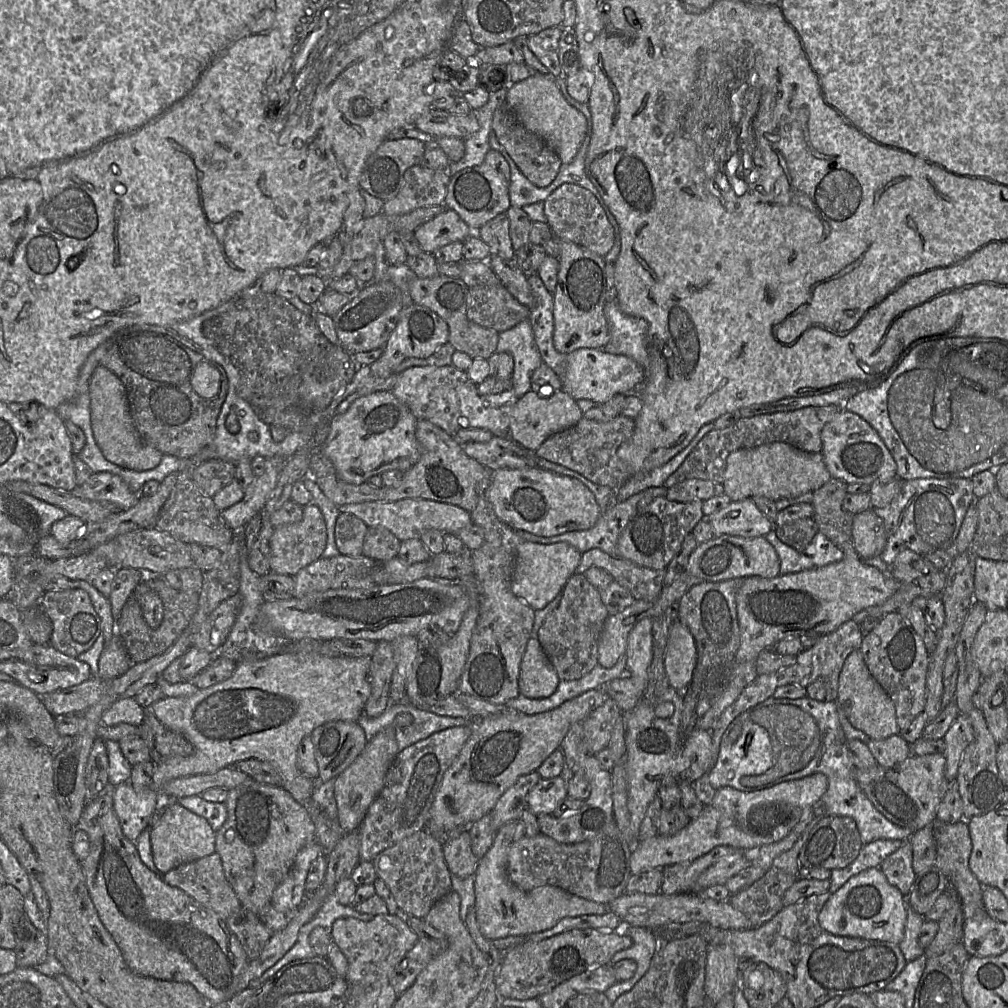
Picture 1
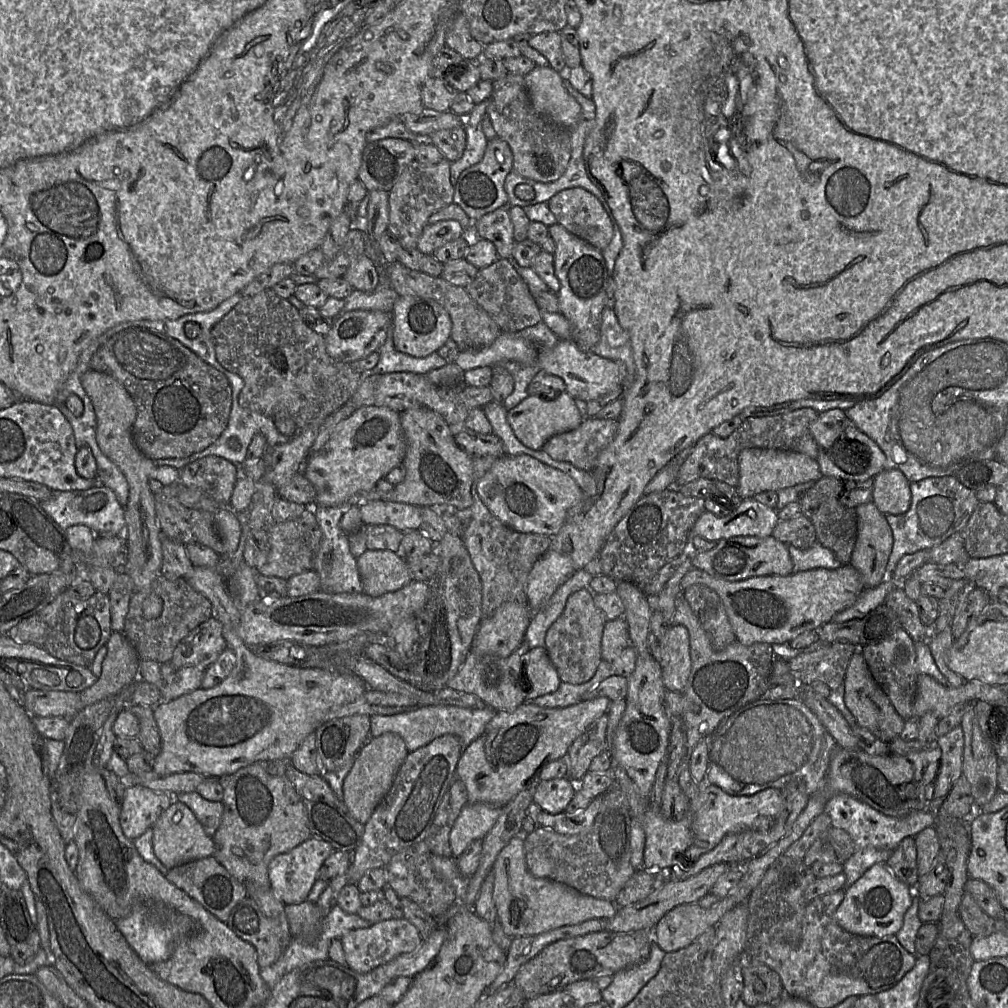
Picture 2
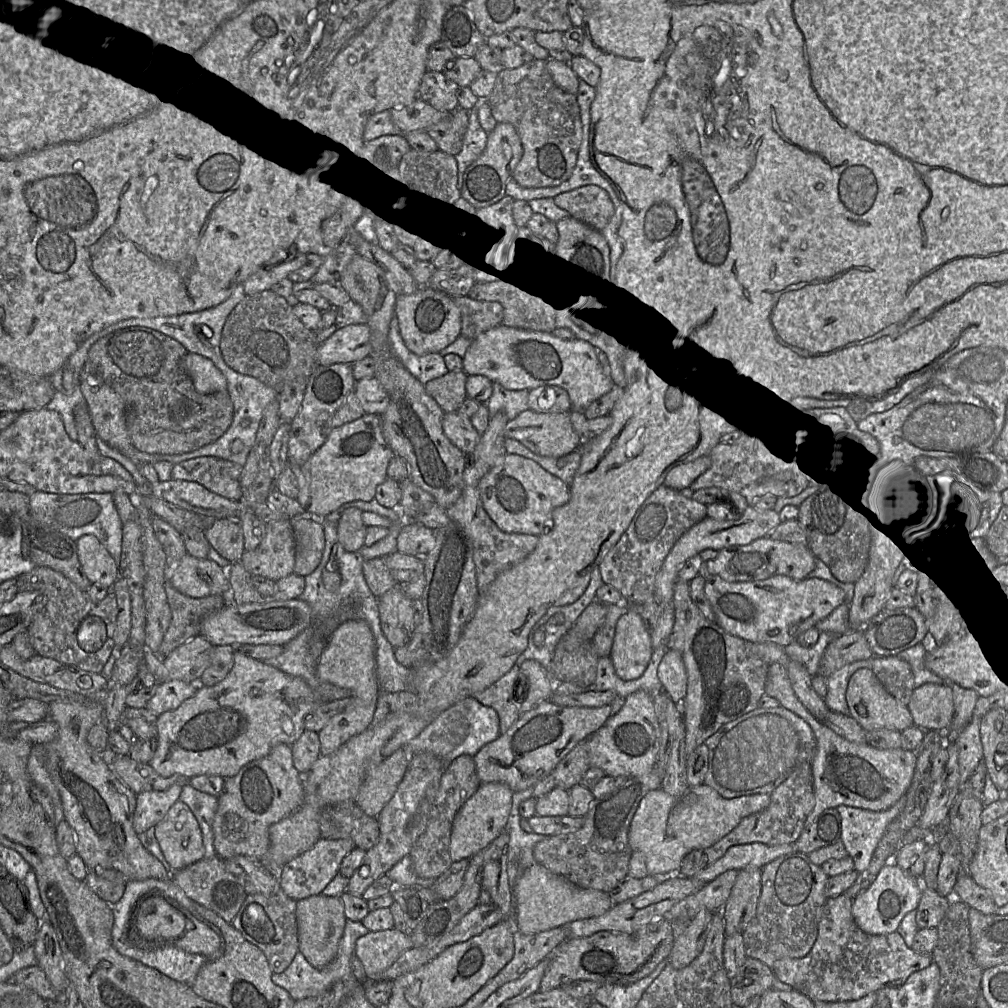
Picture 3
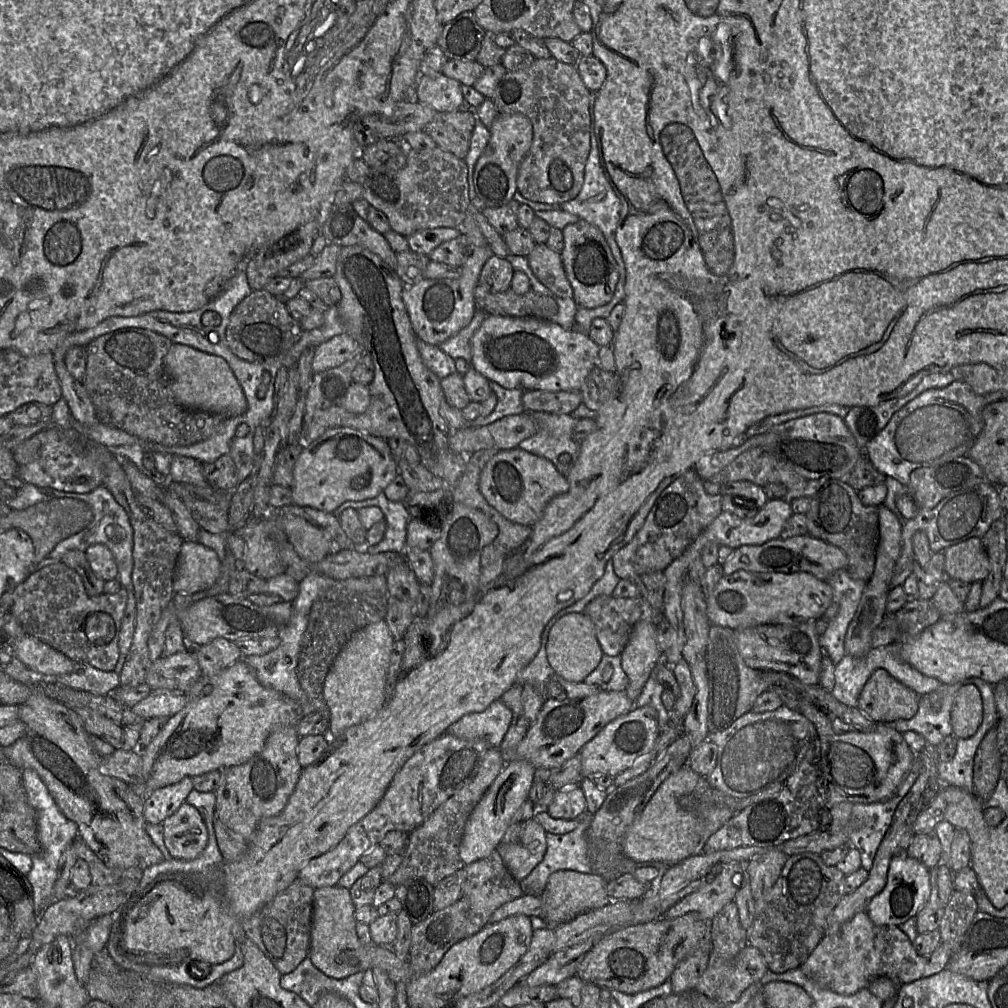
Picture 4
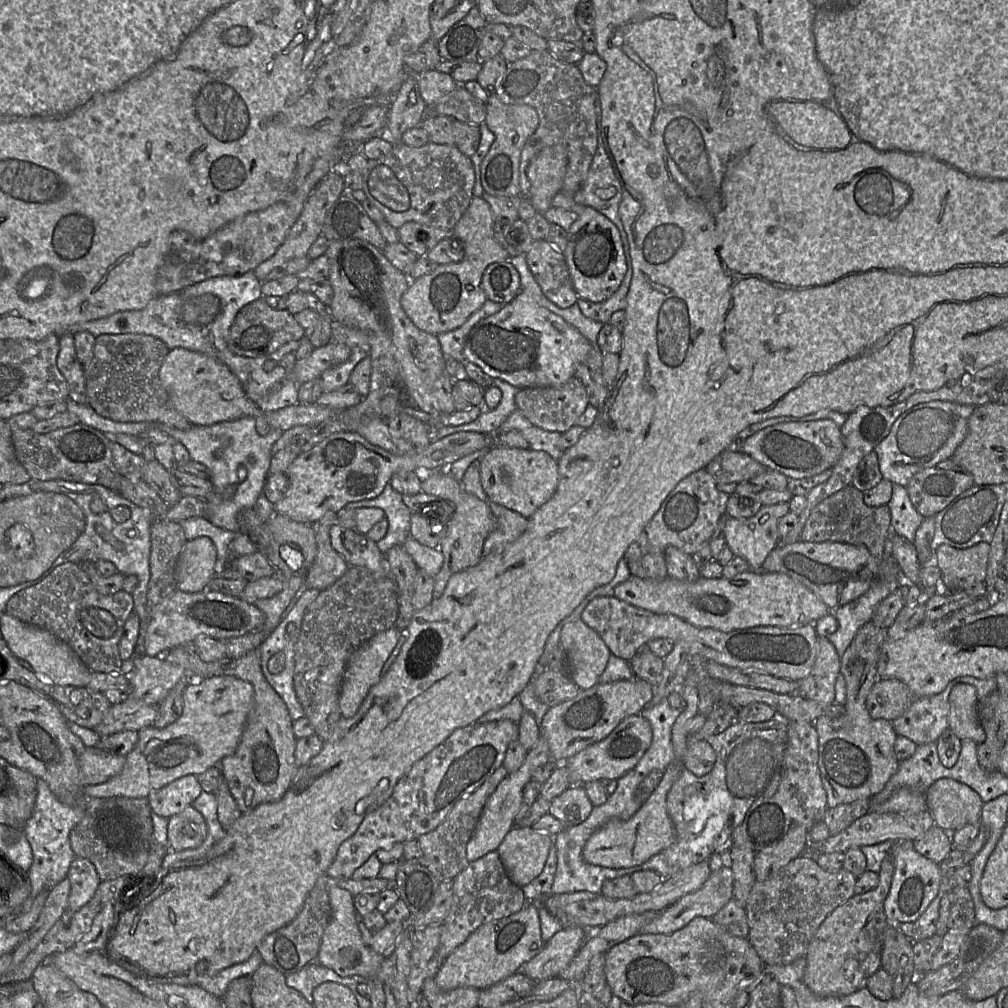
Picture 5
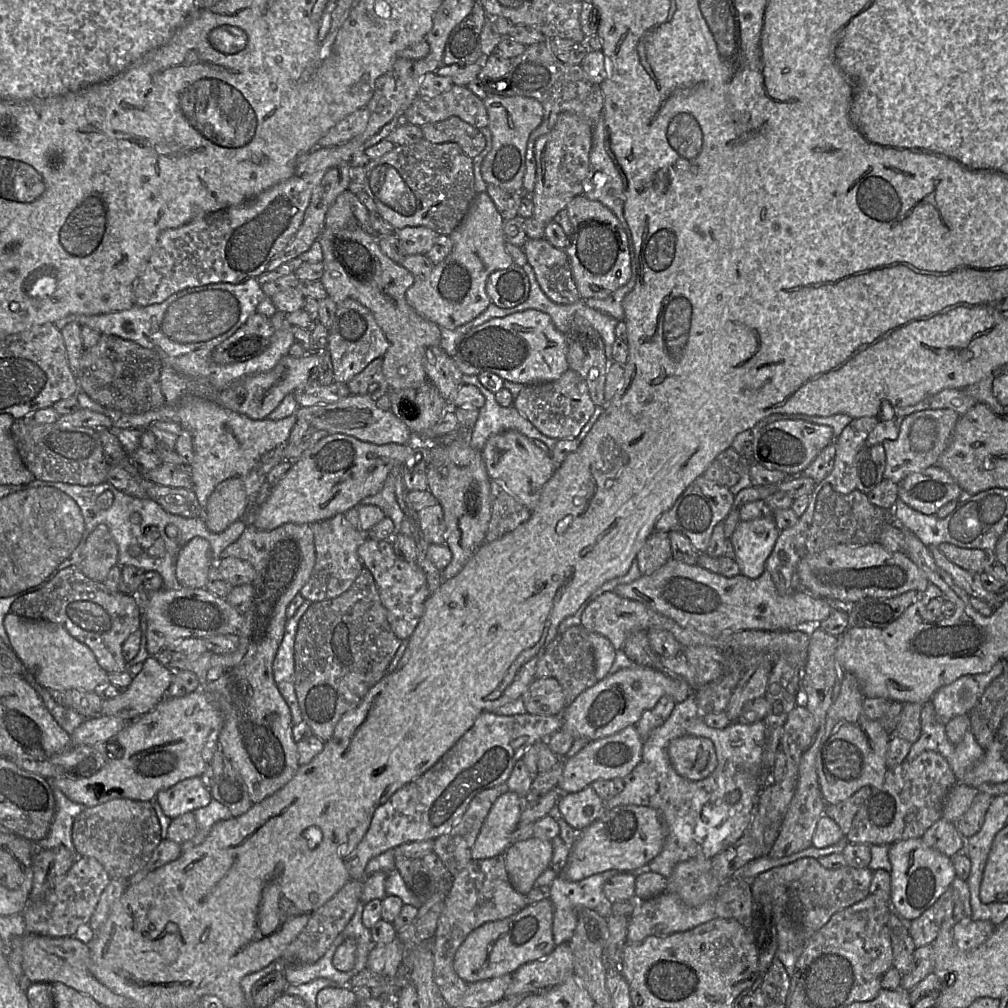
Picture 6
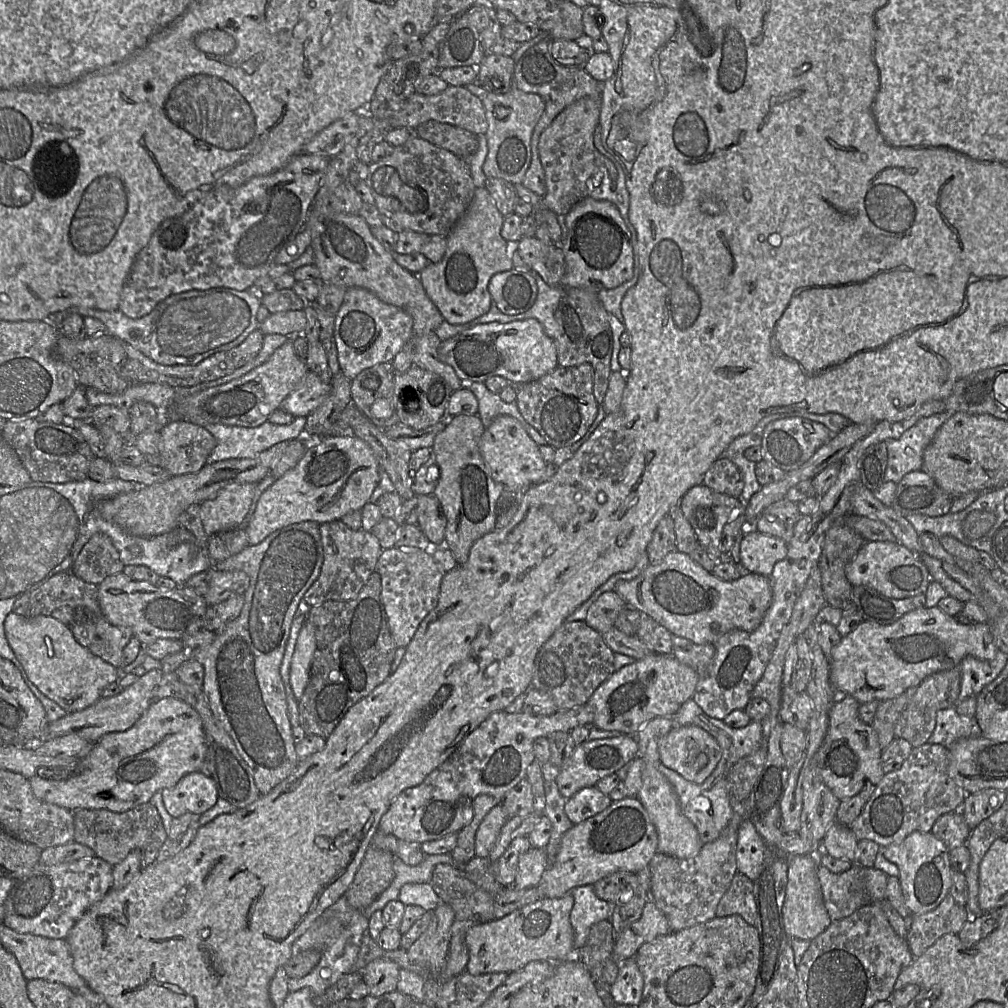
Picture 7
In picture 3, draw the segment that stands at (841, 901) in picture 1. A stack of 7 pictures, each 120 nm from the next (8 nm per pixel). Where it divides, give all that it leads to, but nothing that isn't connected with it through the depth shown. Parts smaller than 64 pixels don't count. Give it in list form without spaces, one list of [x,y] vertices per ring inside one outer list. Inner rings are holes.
[[[894,861],[888,862],[868,889],[853,899],[852,915],[857,926],[873,935],[889,934],[898,929],[907,913],[916,910],[923,886],[918,878],[904,872]]]

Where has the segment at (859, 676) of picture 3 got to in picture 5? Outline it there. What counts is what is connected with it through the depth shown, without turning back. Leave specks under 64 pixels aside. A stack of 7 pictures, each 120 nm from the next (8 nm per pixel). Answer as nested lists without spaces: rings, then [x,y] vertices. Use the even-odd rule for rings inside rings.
[[[880,678],[868,693],[866,707],[873,719],[894,721],[908,709],[914,699],[903,682],[892,678]]]

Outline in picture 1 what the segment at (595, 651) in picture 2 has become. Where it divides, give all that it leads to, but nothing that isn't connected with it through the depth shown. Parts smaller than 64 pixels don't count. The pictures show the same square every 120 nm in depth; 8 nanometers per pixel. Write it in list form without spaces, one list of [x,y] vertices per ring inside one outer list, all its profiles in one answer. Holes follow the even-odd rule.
[[[573,574],[562,589],[559,605],[546,617],[537,640],[560,680],[577,680],[598,664],[598,640],[609,613],[600,592],[582,574]]]

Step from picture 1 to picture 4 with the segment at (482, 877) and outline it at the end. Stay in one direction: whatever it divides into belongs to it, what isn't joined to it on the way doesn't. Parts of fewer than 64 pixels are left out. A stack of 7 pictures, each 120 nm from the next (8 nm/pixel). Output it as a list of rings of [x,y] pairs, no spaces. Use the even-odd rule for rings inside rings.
[[[559,870],[552,873],[540,894],[547,928],[555,929],[584,912],[601,908],[610,903],[606,891],[607,883],[602,877],[594,874],[584,874],[572,870]]]

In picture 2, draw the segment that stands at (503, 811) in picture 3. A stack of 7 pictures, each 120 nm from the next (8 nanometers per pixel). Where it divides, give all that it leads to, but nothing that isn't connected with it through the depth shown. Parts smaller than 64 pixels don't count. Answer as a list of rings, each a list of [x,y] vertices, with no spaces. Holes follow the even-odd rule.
[[[467,803],[450,832],[449,841],[453,856],[458,858],[473,840],[483,840],[496,823],[501,811],[502,807]]]

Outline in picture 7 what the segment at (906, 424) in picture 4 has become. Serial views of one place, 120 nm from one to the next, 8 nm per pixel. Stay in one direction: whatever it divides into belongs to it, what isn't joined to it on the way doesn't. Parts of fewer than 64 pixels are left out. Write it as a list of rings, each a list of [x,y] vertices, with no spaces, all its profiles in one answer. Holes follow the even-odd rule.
[[[943,412],[923,417],[899,439],[885,441],[888,462],[884,482],[892,481],[898,484],[906,474],[922,470],[925,449],[951,414],[953,413]]]

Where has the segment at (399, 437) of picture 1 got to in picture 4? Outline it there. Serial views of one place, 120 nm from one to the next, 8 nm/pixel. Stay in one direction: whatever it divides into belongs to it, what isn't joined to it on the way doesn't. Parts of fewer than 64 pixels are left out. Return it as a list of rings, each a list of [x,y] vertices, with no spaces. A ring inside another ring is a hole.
[[[340,426],[330,428],[317,439],[304,444],[293,468],[292,503],[332,513],[346,501],[375,498],[397,475],[397,464],[390,453],[387,440],[353,428]]]

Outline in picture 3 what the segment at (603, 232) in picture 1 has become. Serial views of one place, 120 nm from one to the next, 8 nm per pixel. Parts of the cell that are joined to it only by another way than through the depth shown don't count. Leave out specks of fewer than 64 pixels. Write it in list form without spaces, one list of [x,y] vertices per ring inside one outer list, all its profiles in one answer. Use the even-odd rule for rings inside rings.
[[[587,185],[554,198],[554,204],[568,212],[568,216],[601,231],[614,215],[608,194],[596,185]]]

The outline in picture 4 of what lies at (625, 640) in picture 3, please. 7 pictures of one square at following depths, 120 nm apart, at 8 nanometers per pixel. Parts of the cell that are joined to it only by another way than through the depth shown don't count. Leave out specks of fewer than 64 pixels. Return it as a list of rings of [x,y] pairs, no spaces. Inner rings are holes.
[[[644,620],[638,621],[620,657],[622,669],[629,679],[625,692],[631,700],[635,700],[662,658],[656,642],[656,625]]]

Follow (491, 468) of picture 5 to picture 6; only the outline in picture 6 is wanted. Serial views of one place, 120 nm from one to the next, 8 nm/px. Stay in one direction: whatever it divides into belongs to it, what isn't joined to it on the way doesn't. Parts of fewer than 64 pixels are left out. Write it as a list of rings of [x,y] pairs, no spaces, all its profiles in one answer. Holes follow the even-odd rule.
[[[508,430],[490,437],[482,450],[482,456],[491,481],[508,491],[530,511],[538,504],[543,486],[558,467],[552,455],[542,453],[531,439],[516,430]]]

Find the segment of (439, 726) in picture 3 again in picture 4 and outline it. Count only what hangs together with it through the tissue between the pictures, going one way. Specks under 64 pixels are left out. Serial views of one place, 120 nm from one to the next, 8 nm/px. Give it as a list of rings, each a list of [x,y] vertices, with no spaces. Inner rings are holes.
[[[496,700],[482,712],[464,715],[445,733],[465,740],[484,739],[491,748],[499,748],[512,716],[512,711],[502,701]]]

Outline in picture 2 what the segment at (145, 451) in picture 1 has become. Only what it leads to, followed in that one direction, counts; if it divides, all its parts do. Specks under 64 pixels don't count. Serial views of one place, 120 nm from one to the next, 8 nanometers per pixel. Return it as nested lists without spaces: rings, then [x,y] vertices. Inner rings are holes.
[[[88,370],[82,376],[82,386],[94,406],[97,419],[96,439],[100,450],[124,474],[129,484],[129,500],[126,506],[125,540],[127,562],[122,569],[136,587],[137,593],[144,593],[142,603],[146,619],[158,618],[163,610],[163,601],[152,589],[154,580],[160,575],[163,561],[162,532],[155,510],[155,495],[149,487],[151,472],[157,468],[154,461],[144,456],[136,447],[132,438],[132,427],[137,409],[132,397],[122,384],[112,376]]]

